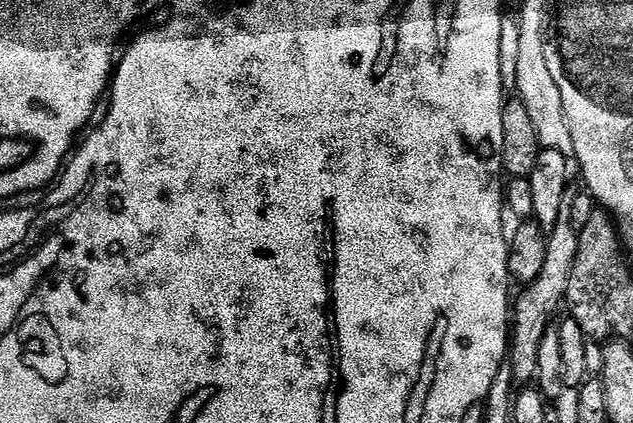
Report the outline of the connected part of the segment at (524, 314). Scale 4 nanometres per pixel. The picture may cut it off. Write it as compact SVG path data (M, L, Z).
M567 217L560 218L559 224L547 235L545 265L532 283L526 284L519 296L513 299L513 314L509 319L509 370L512 380L527 385L537 373L537 352L541 349L541 337L552 324L559 307L564 306L569 285L569 273L573 273L573 261L577 257L579 232L570 225Z

